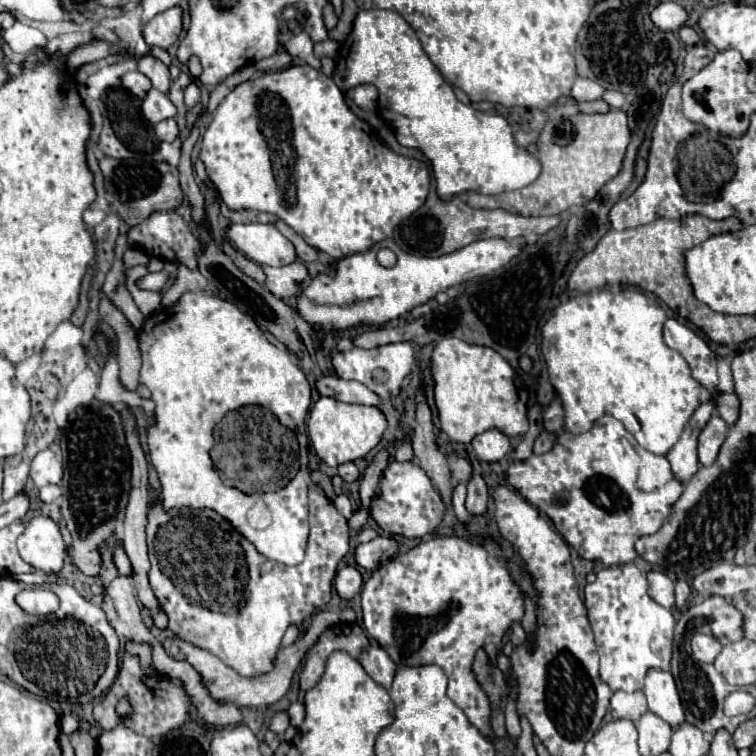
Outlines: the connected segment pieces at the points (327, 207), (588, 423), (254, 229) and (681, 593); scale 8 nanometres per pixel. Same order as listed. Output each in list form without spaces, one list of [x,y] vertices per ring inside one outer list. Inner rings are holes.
[[[296,64],[236,86],[216,108],[208,124],[200,158],[206,174],[230,210],[258,210],[276,214],[310,246],[344,258],[390,238],[394,228],[414,214],[430,188],[428,164],[392,152],[344,102],[332,78],[308,64]]]
[[[598,290],[598,292],[592,292],[592,294],[580,294],[580,296],[574,296],[570,298],[566,304],[558,306],[556,312],[552,314],[552,318],[546,322],[546,326],[542,328],[542,354],[544,354],[544,348],[546,348],[546,366],[548,366],[548,374],[550,374],[550,382],[556,390],[556,394],[562,398],[564,402],[564,410],[566,410],[566,416],[564,416],[564,430],[570,432],[570,434],[582,434],[588,432],[592,428],[592,422],[598,420],[600,416],[604,414],[612,414],[616,420],[620,420],[626,428],[626,414],[634,414],[638,426],[636,428],[630,428],[630,432],[634,434],[634,438],[638,440],[638,444],[642,448],[646,448],[648,452],[654,452],[654,454],[660,454],[664,456],[680,438],[684,426],[688,424],[690,416],[694,414],[694,410],[700,406],[700,390],[702,386],[692,378],[692,372],[690,372],[690,366],[688,362],[672,348],[668,348],[664,344],[664,338],[662,338],[662,326],[666,322],[666,312],[664,308],[648,298],[646,294],[638,292],[638,290],[622,290],[618,294],[612,294],[610,290]]]
[[[232,224],[226,236],[236,250],[262,266],[286,266],[296,260],[294,244],[274,224]]]
[[[676,580],[676,606],[678,608],[682,608],[686,604],[686,598],[690,592],[692,592],[692,588],[684,580]]]

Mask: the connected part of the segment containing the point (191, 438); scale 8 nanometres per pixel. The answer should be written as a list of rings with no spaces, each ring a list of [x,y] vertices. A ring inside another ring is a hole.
[[[184,292],[174,306],[150,314],[138,330],[138,350],[142,356],[140,384],[152,392],[156,404],[156,426],[148,428],[148,452],[162,482],[164,508],[212,508],[244,536],[243,550],[244,544],[250,542],[270,560],[288,566],[300,564],[308,540],[308,490],[312,483],[306,436],[310,386],[290,352],[270,344],[256,322],[234,304],[204,292]],[[256,506],[260,506],[258,526],[250,520]]]

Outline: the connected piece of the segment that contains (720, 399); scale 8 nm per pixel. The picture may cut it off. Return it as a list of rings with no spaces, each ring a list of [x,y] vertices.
[[[714,392],[712,394],[714,398],[714,410],[720,418],[724,418],[724,422],[728,426],[732,426],[736,422],[736,416],[738,416],[738,410],[740,410],[740,400],[736,394],[730,394],[730,392]]]

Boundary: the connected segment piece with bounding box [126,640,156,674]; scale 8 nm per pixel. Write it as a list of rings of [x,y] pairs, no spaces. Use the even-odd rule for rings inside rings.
[[[128,640],[128,642],[126,642],[126,652],[132,652],[132,654],[140,656],[140,662],[144,664],[144,670],[146,670],[148,674],[156,674],[154,666],[152,666],[152,660],[150,660],[150,654],[152,654],[150,644],[138,644],[138,642]]]

